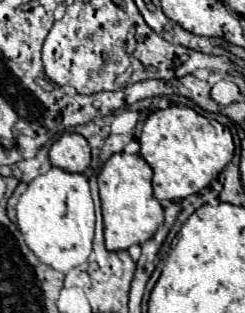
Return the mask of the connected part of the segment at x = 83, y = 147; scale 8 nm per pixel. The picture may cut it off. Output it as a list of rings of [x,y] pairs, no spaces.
[[[66,133],[50,147],[50,163],[68,173],[84,173],[90,165],[90,147],[82,135]]]

